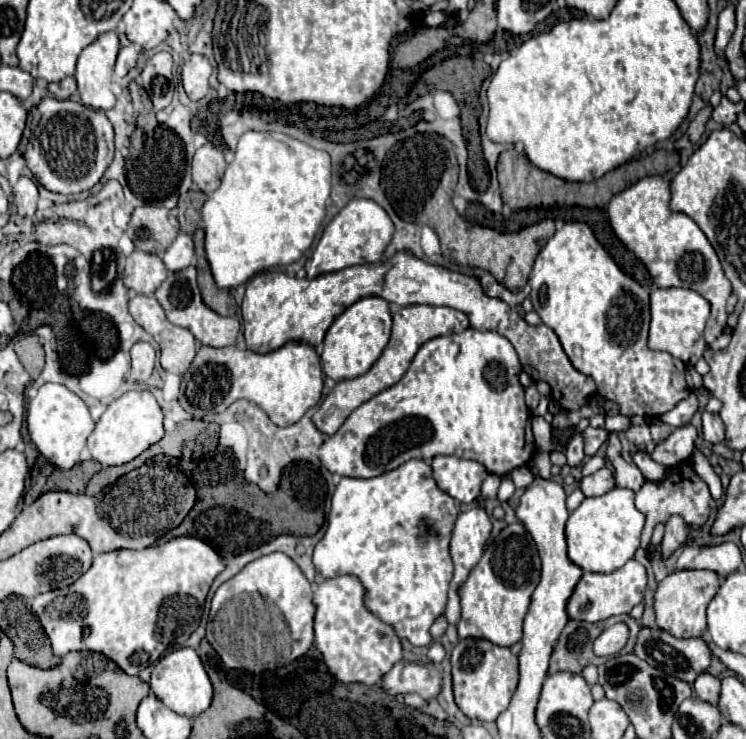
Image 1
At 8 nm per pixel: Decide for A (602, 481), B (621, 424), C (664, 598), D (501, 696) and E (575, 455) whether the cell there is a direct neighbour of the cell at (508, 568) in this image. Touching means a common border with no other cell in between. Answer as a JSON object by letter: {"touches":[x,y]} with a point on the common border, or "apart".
{"A":"apart","B":"apart","C":"apart","D":{"touches":[484,639]},"E":"apart"}

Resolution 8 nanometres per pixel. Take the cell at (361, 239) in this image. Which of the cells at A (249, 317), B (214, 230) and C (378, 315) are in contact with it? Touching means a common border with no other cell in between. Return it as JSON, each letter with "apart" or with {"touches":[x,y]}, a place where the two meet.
{"A":{"touches":[345,268]},"B":{"touches":[315,240]},"C":"apart"}

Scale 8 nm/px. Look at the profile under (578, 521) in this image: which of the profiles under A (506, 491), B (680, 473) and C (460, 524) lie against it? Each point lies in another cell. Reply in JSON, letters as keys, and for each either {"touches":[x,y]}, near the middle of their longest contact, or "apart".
{"A":"apart","B":{"touches":[643,516]},"C":"apart"}

